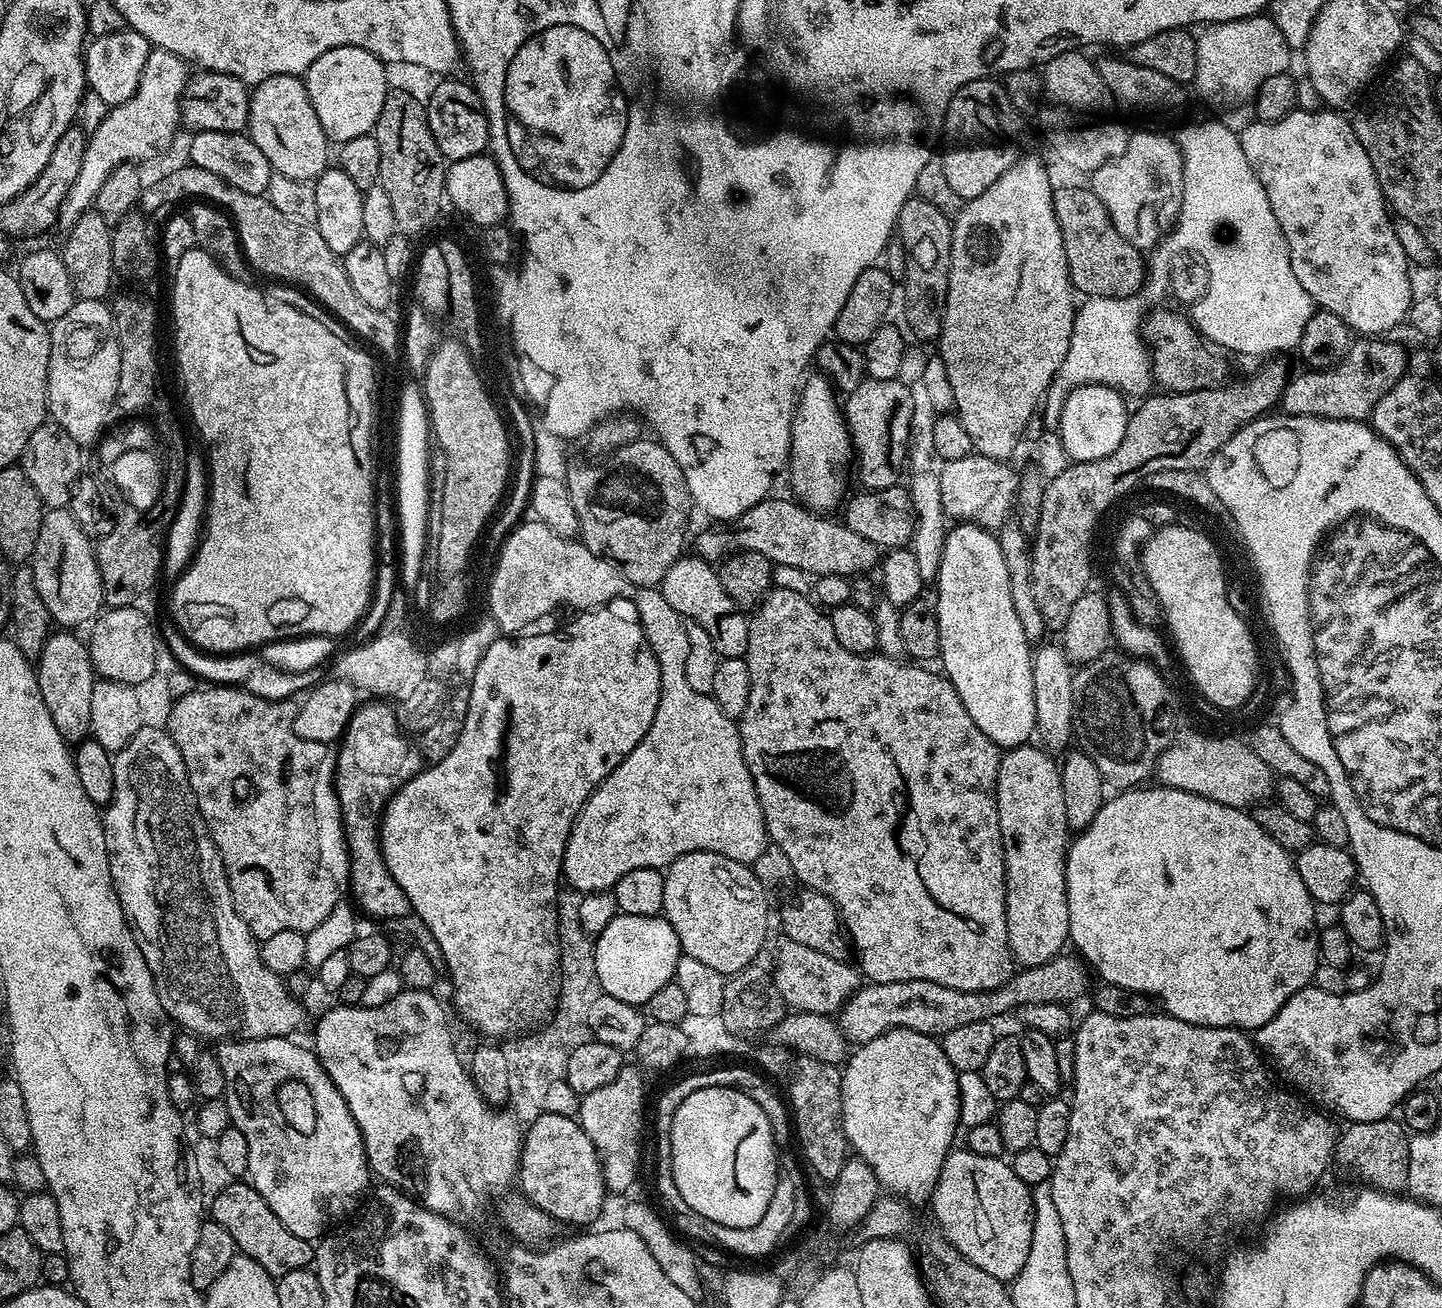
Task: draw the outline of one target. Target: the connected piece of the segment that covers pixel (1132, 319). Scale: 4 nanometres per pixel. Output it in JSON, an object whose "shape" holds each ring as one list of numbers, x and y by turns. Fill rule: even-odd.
{"shape":[[1089,296,1077,307,1070,350,1066,350,1066,358,1042,401,1045,425,1059,423,1064,400,1084,384,1105,384,1128,398,1144,398,1153,391,1152,357,1142,335,1142,317,1146,312,1142,297]]}

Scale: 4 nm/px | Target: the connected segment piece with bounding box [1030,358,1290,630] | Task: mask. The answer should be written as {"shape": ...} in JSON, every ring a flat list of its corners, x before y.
{"shape":[[1268,358,1257,372,1244,376,1241,380,1233,379,1217,388,1203,388,1193,392,1177,392,1175,394,1149,395,1141,399,1140,404,1129,415,1126,434,1122,442,1108,457,1096,461,1069,463,1062,474,1049,479,1044,485,1041,518,1034,539,1030,544,1030,563,1032,566,1032,593,1040,607,1040,613,1049,629,1063,629,1066,618,1070,618,1070,609,1074,602,1089,591,1088,579,1092,576,1092,535,1096,532,1096,523,1104,516,1104,511,1115,500,1123,498,1127,492,1143,485,1148,476,1164,470,1207,469,1209,460,1218,449,1244,424,1256,420,1259,416,1271,413,1279,405,1280,396,1284,393,1290,379,1288,364,1284,358]]}

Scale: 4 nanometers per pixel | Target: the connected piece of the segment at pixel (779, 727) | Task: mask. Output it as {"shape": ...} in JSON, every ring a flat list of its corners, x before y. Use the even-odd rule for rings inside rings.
{"shape":[[773,587,772,591,764,597,764,600,751,613,748,622,748,669,750,670,750,702,746,702,746,710,738,718,738,731,742,750,744,751,744,761,752,775,752,781,758,794,758,802,762,806,764,815,764,825,768,831,768,839,789,858,793,866,793,874,797,881,806,888,813,888,826,898,834,902,834,906,840,911,842,927,854,949,854,956,857,956,858,967,871,983,885,984,886,982,906,982,907,980,925,980,926,982,938,982,938,986,950,986,954,990,966,990,967,992,989,992,995,988,1001,988,1005,982,1014,974,1014,961,1012,952,1008,949,1008,923,1006,922,1006,866,1004,865,1004,843,1000,833,1000,815,998,814,998,802,996,801,998,774,1000,773,1000,758,1002,749,982,730,974,726,974,718,962,706,962,698,954,690,954,686,949,682,947,676,939,671,931,672,931,667,921,666,916,662,907,662,900,658,882,656,879,654,865,654,863,652,851,652,846,650,834,638,834,626,831,619,807,595,795,593,793,590]]}

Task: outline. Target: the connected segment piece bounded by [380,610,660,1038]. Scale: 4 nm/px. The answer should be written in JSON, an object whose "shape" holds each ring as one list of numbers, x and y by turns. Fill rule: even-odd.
{"shape":[[584,610,573,615,576,617,568,624,568,640,552,632,497,638,490,650,482,654,482,662,478,662,478,670,470,681,469,688,472,689,466,692,464,725,458,742,443,758,421,767,410,777,389,798,384,815,380,817,380,849,386,866,394,882,402,886,409,909,430,926,430,934,434,934,434,942,438,942,438,950,442,950,446,976,452,979,452,1000,456,1003,457,1014,470,1027,477,1028,484,1038,527,1034,540,1026,536,1024,543,1025,553,1015,560,995,560,938,554,934,554,901,562,888,562,853,566,850,572,823,590,793,620,765,634,746,638,746,638,742,642,742,646,730,650,730,650,722,654,722,654,710,658,710,660,671,639,620,627,620,616,612,604,611,608,610]]}

